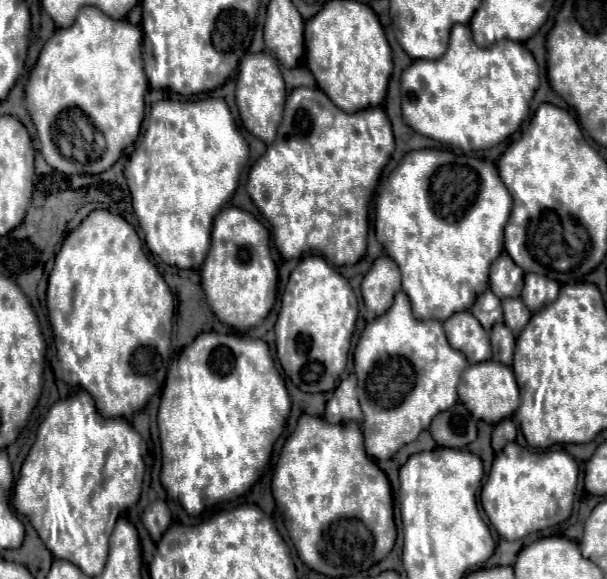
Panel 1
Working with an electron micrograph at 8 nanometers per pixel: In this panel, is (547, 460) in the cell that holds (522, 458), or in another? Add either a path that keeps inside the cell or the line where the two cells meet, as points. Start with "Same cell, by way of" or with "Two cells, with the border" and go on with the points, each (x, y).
Same cell, by way of (534, 458)

